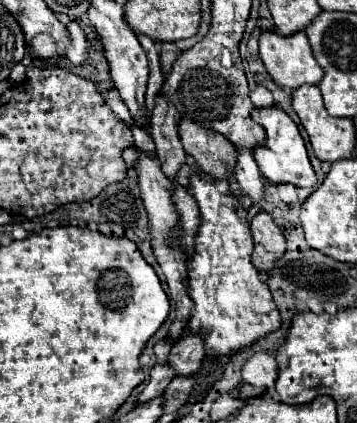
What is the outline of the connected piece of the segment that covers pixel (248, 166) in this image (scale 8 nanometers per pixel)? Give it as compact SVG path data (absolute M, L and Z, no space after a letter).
M235 147L237 149L237 165L235 165L235 177L241 185L241 193L249 195L255 201L263 199L263 177L257 169L257 163L253 159L253 151L245 147Z

